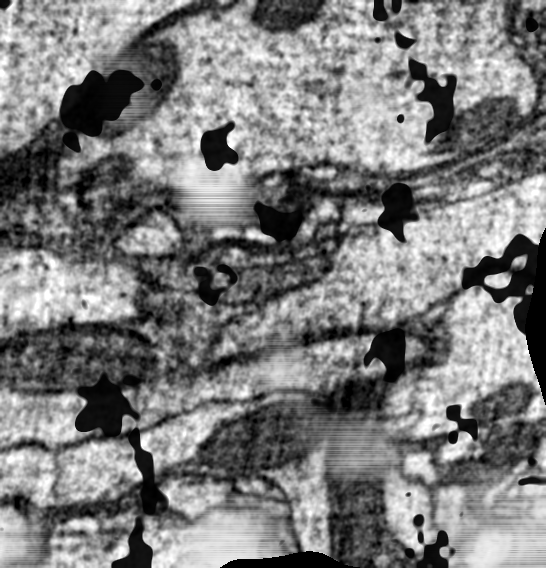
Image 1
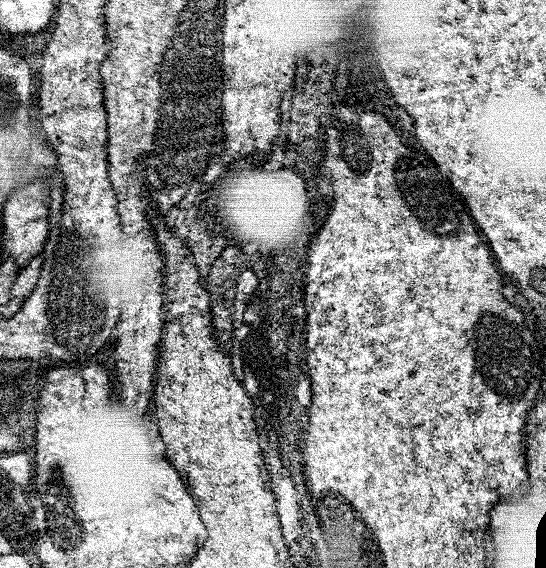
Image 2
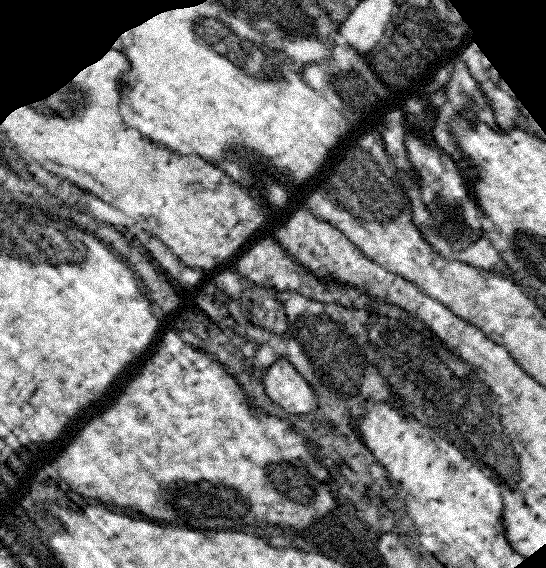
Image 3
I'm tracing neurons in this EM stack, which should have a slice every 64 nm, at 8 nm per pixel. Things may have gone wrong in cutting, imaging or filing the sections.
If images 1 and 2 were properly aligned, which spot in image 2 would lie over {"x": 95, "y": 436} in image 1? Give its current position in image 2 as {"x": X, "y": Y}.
{"x": 108, "y": 119}

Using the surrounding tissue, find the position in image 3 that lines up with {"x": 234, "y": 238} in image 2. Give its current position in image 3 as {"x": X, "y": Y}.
{"x": 293, "y": 338}

